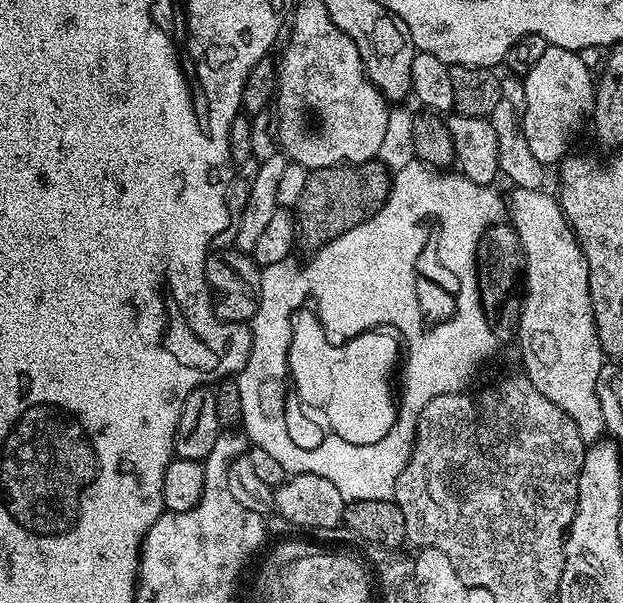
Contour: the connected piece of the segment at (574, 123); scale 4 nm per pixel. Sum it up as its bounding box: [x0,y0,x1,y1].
[522,44,595,167]

